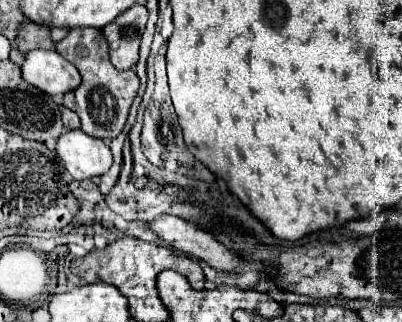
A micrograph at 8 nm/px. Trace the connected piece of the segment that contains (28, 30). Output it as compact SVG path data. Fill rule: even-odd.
M26 23L18 35L20 51L28 53L32 49L54 49L54 41L50 39L50 27L42 27L36 23Z

